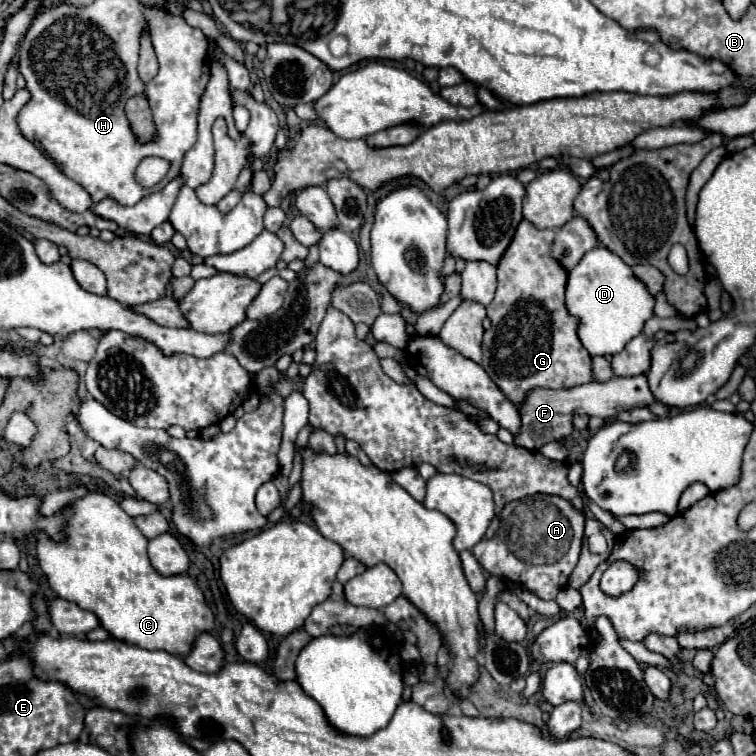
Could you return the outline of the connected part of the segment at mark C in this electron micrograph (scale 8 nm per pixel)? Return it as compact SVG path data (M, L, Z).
M90 489L64 509L70 511L64 541L56 543L44 531L36 535L38 563L58 597L96 613L114 639L172 655L180 655L192 635L214 627L214 615L198 583L190 575L162 577L156 573L146 553L148 539L112 497Z

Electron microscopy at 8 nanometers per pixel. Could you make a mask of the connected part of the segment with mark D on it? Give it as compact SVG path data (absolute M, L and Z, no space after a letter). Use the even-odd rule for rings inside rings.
M602 245L590 249L568 273L566 309L578 317L578 337L590 355L614 355L622 351L628 339L642 333L644 321L652 317L652 307L654 297L632 275L632 267Z

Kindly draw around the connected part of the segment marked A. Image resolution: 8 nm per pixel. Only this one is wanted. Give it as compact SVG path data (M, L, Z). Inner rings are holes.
M532 495L512 501L502 509L502 533L506 537L504 541L492 537L474 545L472 553L478 563L488 571L488 575L520 583L540 599L556 599L556 595L568 585L568 577L578 563L584 515L560 497Z

